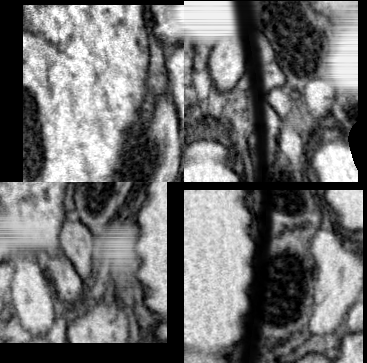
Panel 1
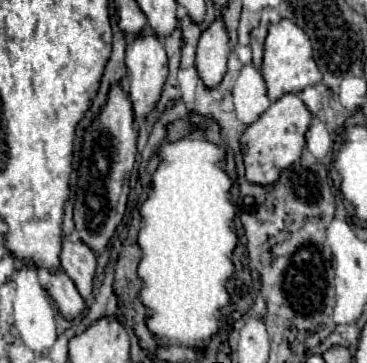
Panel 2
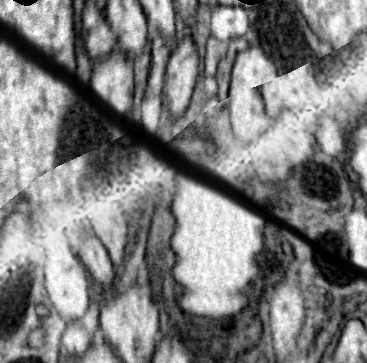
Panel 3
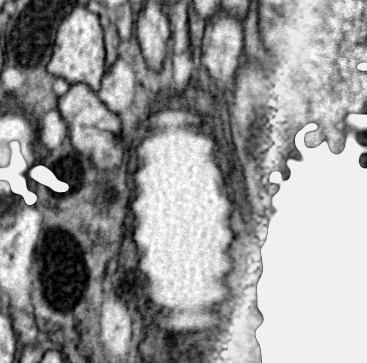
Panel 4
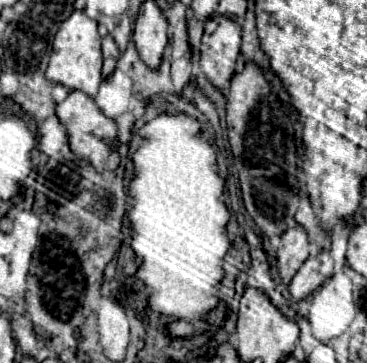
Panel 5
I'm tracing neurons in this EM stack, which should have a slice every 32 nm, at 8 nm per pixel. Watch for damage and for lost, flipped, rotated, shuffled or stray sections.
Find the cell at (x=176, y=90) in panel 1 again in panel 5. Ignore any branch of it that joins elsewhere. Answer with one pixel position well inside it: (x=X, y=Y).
(x=219, y=47)

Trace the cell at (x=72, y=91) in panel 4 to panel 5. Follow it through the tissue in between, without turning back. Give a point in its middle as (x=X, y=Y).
(x=91, y=136)

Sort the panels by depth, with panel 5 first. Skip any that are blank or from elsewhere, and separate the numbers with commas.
5, 4, 3, 2, 1

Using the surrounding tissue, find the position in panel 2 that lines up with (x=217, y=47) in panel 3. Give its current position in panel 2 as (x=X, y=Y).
(x=249, y=19)

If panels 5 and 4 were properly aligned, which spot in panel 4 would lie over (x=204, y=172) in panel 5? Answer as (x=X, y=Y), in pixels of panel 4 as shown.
(x=206, y=165)

